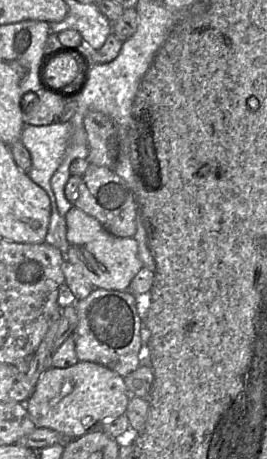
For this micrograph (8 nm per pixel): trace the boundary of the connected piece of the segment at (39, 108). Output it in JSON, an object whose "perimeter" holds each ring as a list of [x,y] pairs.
{"perimeter":[[[40,90],[28,93],[21,101],[25,125],[49,125],[59,120],[66,101],[60,97]]]}

